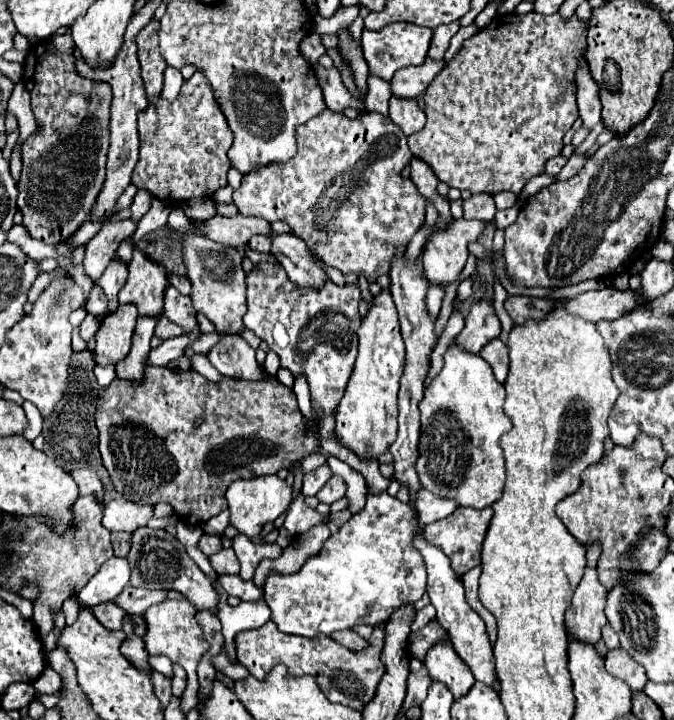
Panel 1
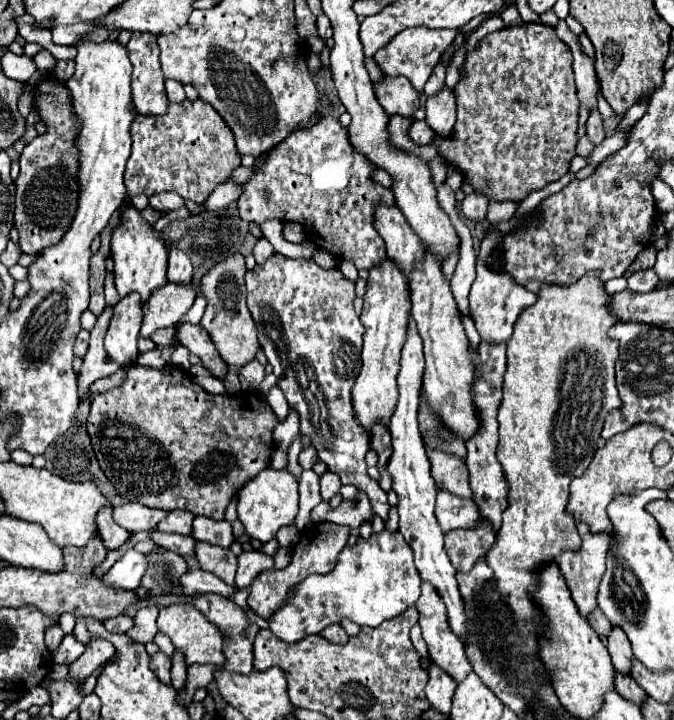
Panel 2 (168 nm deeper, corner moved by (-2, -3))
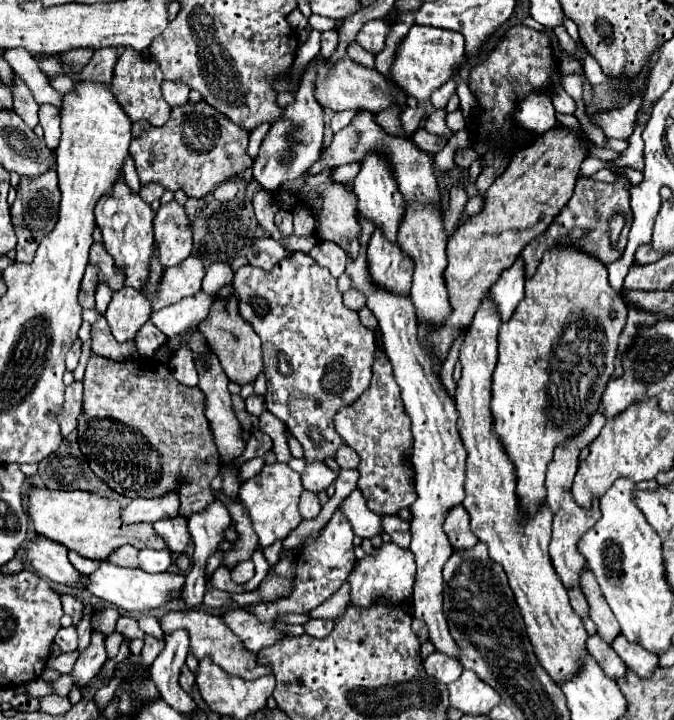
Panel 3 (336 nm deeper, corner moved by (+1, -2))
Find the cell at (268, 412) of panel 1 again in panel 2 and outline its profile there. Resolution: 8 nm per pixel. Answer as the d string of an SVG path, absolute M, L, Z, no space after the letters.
M131 365L127 367L125 379L119 387L93 395L91 413L87 419L87 433L91 437L99 467L115 485L117 493L127 501L163 511L185 509L193 515L221 521L225 517L225 507L229 505L237 489L251 481L261 469L269 467L273 451L271 433L275 425L277 417L261 399L257 409L247 405L247 397L239 397L237 401L237 397L229 395L211 395L203 387L193 383L193 379L175 365L167 365L163 369Z

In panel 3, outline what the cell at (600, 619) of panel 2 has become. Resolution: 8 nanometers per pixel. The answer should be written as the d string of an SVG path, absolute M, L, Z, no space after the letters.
M570 590L570 604L574 608L574 612L580 616L580 618L588 618L588 600L586 596L580 592L580 590Z

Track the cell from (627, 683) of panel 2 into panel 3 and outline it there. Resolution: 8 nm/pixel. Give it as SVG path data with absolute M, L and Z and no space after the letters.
M590 636L586 646L588 646L592 658L606 672L606 676L610 676L612 680L618 680L618 678L626 676L628 668L622 664L622 660L616 656L616 652L608 644L604 644L604 640L600 640L600 636Z

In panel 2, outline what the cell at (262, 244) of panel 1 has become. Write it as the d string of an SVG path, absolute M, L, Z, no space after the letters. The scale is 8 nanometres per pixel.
M259 239L257 245L255 245L255 249L253 249L253 257L255 257L255 261L257 261L257 263L263 263L263 261L267 261L271 255L273 255L273 247L271 247L271 243L269 243L267 239Z

